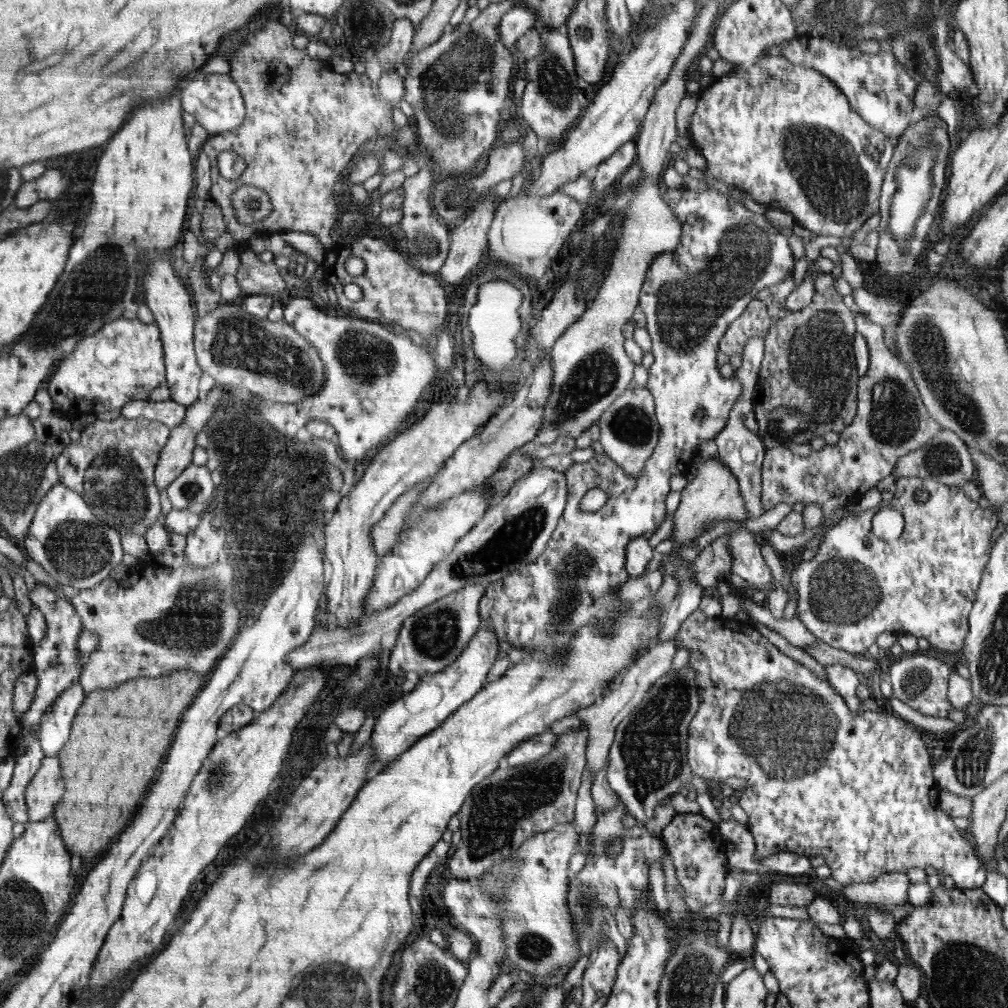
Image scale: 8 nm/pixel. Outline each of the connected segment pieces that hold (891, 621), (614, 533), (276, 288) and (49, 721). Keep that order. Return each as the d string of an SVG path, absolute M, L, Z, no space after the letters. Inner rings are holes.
M900 477L886 502L837 520L821 538L814 558L810 562L803 561L792 572L792 587L798 594L798 619L822 642L852 654L868 656L868 647L884 632L926 638L940 650L963 650L968 635L968 615L989 562L995 543L992 532L998 521L998 515L972 501L962 487L926 478ZM918 490L928 492L926 502L916 500ZM885 504L901 512L905 520L903 533L889 541L878 538L871 527L872 517Z
M662 182L660 191L662 191L663 198L666 199L668 207L672 208L672 211L675 212L676 219L680 220L680 223L683 224L683 234L681 244L678 248L660 254L660 256L656 257L655 260L651 262L651 266L647 270L647 278L646 281L644 281L638 304L646 316L645 327L652 339L651 352L654 354L654 362L647 370L649 372L649 377L647 384L644 387L652 393L655 402L655 415L659 424L659 439L657 445L650 455L650 458L646 461L644 470L639 476L627 476L625 470L618 464L615 464L606 453L594 453L593 458L585 463L572 463L572 466L569 466L568 470L565 472L567 503L561 517L558 519L555 531L547 542L544 553L532 563L524 564L520 569L512 572L512 574L509 574L505 579L488 583L487 594L484 594L480 601L480 615L483 618L483 624L499 637L500 642L502 640L508 640L514 644L513 648L518 646L529 648L531 652L530 656L546 657L551 663L557 664L558 661L561 661L563 654L567 653L567 650L571 648L571 644L574 643L575 636L580 630L586 629L587 626L596 626L600 632L608 632L608 630L612 630L612 626L616 626L618 614L626 612L627 606L630 604L621 601L617 596L618 589L628 581L629 578L629 574L626 574L625 568L626 546L630 544L632 539L642 536L644 532L648 532L648 530L656 531L660 524L665 521L667 510L666 506L664 506L664 500L666 500L666 497L670 494L670 481L672 476L674 476L674 474L678 475L678 472L682 472L682 470L688 466L688 462L692 462L694 452L696 452L696 448L698 448L700 444L704 444L705 441L713 439L724 426L726 426L732 405L739 399L740 394L742 394L742 382L738 380L738 377L736 377L735 374L729 378L724 378L724 376L720 376L720 372L718 372L718 366L716 366L718 340L723 338L724 332L727 332L731 322L735 321L736 318L743 313L743 310L747 308L757 292L760 292L760 290L765 292L769 286L774 286L776 283L782 282L782 280L788 277L790 272L793 272L794 262L796 260L792 254L790 245L788 245L788 238L786 236L782 235L777 228L773 229L768 220L763 217L760 218L759 214L750 212L746 206L737 203L731 196L720 193L715 187L709 186L706 190L697 189L694 191L683 187L670 188L667 184L663 184ZM700 407L706 410L704 418L696 418L695 412ZM593 488L600 488L606 492L606 494L608 494L608 500L606 500L606 504L604 504L600 510L584 512L583 510L580 510L580 501L582 500L582 497Z
M250 248L239 254L239 260L236 278L245 296L271 295L275 300L285 298L286 283L274 261L261 262L258 254Z
M77 682L71 689L64 691L43 714L41 726L35 732L35 737L39 740L46 758L58 758L60 750L68 742L75 714L84 699L86 693Z

